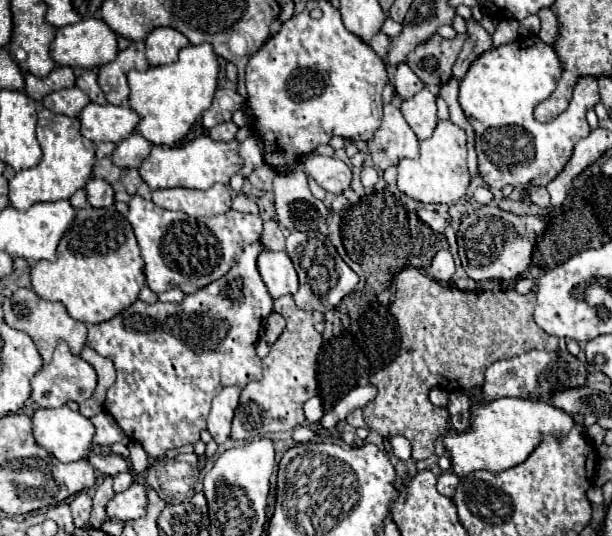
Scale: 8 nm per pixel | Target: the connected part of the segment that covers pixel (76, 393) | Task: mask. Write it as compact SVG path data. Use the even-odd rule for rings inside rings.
M60 341L54 351L52 361L46 363L34 375L30 397L40 407L62 407L68 401L76 401L76 403L86 401L94 389L96 389L96 371L92 371L92 365L88 361L84 361L80 355L72 355L72 351L68 351L68 345L64 341Z

